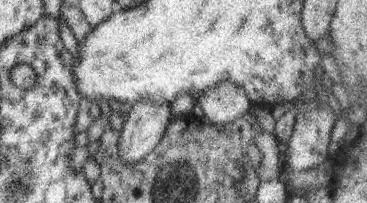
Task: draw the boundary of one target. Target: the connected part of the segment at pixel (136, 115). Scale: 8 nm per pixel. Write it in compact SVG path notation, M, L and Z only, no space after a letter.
M151 98L135 102L120 130L120 158L134 164L158 145L170 120L170 107Z

